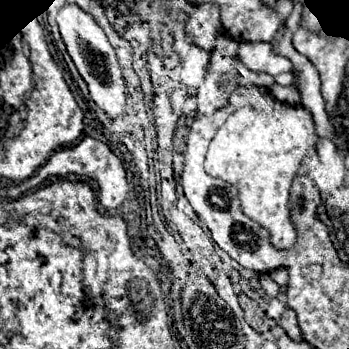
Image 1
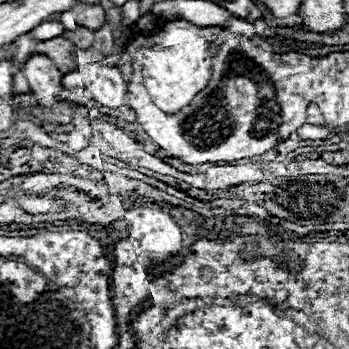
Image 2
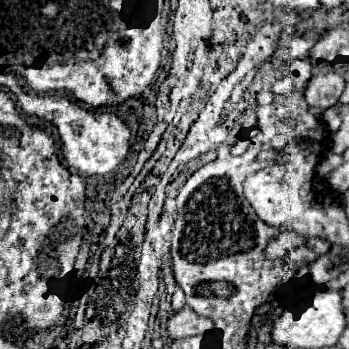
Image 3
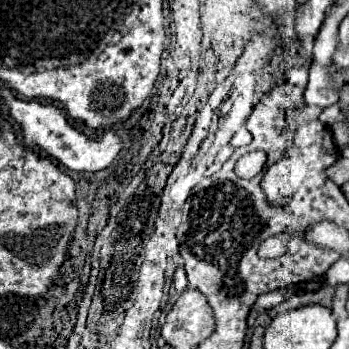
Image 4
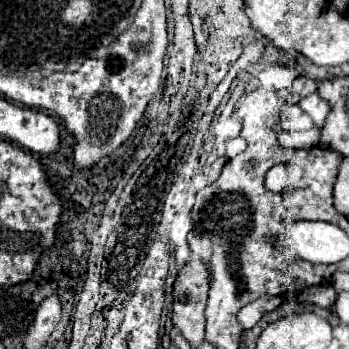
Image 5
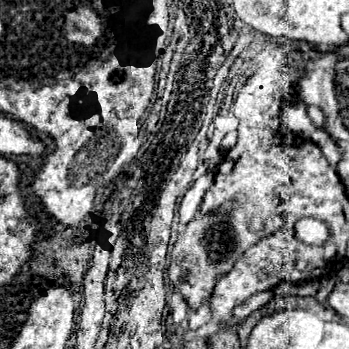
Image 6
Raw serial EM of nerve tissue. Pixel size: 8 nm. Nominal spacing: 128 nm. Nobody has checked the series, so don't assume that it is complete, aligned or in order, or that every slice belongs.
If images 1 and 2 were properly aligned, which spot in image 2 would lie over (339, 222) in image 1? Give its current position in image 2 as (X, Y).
(289, 39)

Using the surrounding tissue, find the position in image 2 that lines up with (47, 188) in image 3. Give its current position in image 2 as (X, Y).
(211, 285)

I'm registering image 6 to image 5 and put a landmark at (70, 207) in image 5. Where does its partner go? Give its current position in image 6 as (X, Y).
(73, 219)

